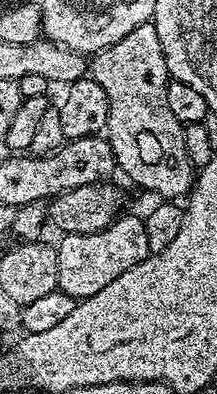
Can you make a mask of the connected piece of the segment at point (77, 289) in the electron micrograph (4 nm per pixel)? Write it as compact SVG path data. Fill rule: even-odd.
M129 212L115 218L114 222L103 230L91 234L62 234L59 239L59 242L56 242L58 289L76 300L96 296L96 292L100 292L100 288L108 288L108 284L112 284L116 276L128 272L128 268L136 268L136 264L151 255L145 221Z

